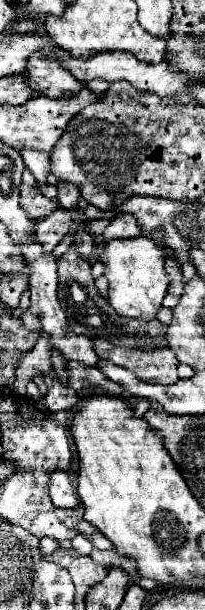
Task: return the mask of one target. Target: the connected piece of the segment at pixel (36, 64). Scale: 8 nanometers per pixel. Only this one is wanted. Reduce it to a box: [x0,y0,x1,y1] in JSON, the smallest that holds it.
[25,51,81,99]

